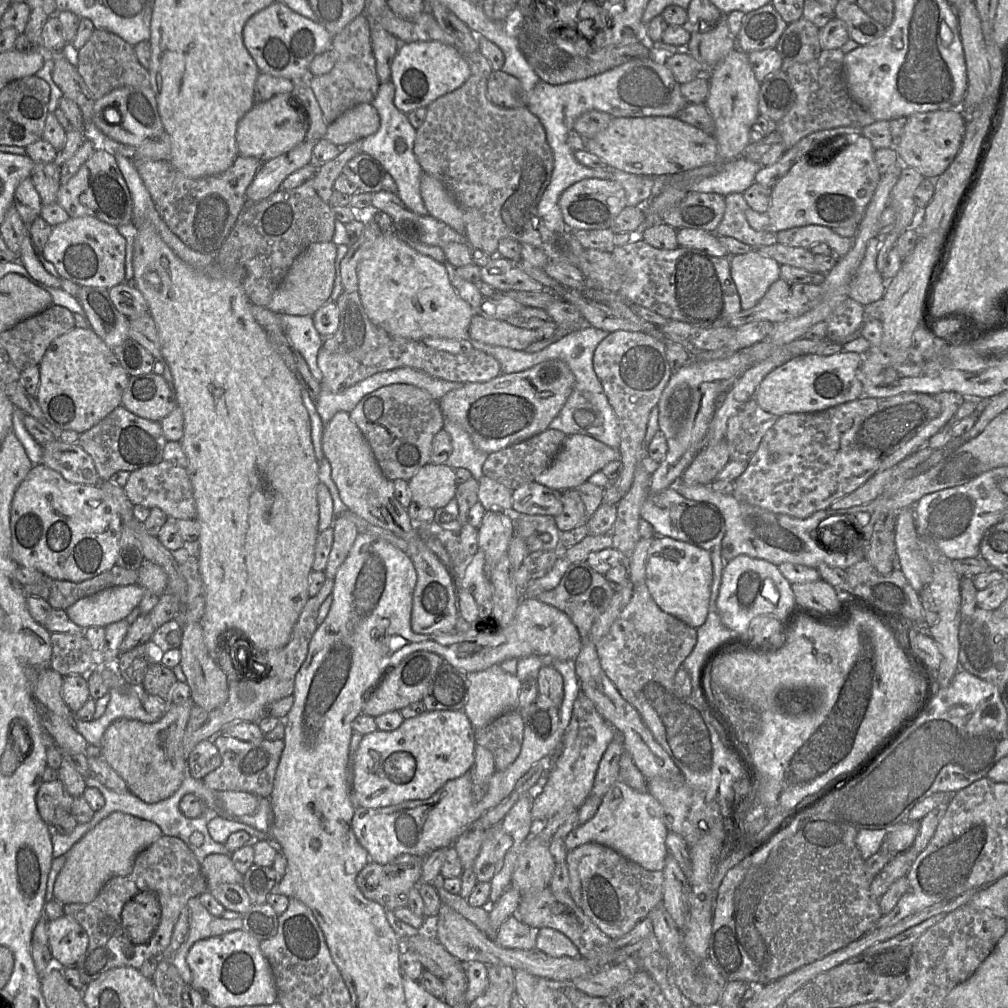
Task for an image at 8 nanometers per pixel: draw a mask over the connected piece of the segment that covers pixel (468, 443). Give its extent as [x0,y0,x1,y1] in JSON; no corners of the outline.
[444,418,489,481]

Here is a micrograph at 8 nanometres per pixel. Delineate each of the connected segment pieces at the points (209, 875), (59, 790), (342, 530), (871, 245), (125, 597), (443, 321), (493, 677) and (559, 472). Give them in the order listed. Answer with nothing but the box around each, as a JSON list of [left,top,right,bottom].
[[200,854,243,891],[36,779,72,825],[325,516,359,580],[849,236,887,306],[65,584,144,629],[358,234,475,341],[462,665,522,729],[534,435,620,491]]

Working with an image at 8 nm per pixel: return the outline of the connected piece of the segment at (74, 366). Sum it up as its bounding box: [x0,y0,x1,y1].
[36,326,130,434]

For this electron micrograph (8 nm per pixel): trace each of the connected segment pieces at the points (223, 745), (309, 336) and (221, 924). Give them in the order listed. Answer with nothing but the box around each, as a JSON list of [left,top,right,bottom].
[[202,732,284,797],[280,315,324,382],[161,897,242,985]]

